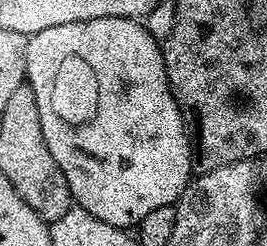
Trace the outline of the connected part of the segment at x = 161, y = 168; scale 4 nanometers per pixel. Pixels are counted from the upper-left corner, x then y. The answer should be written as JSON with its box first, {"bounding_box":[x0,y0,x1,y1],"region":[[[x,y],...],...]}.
{"bounding_box":[26,17,192,230],"region":[[[102,17],[40,30],[39,33],[31,35],[28,42],[26,78],[30,89],[36,94],[36,106],[40,110],[40,126],[44,130],[44,142],[48,142],[48,150],[52,154],[52,158],[56,158],[56,166],[60,166],[60,170],[64,170],[64,178],[68,178],[70,194],[77,207],[88,210],[88,214],[100,218],[100,222],[108,222],[108,226],[130,230],[137,226],[151,210],[169,204],[177,205],[183,190],[192,179],[190,134],[186,130],[182,112],[170,89],[162,57],[162,45],[147,30],[145,23],[129,20],[128,17]]]}

